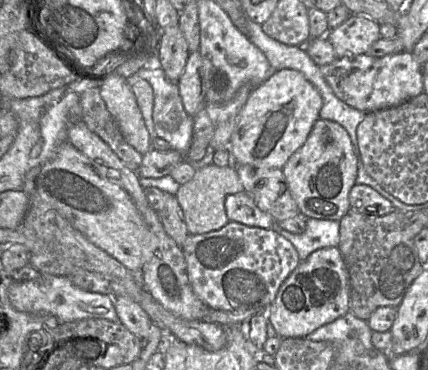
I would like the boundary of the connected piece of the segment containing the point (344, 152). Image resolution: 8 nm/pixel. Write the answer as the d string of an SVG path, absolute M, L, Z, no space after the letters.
M319 118L305 143L288 159L282 172L300 214L306 218L340 220L350 209L349 193L356 184L357 159L347 130L337 122Z

